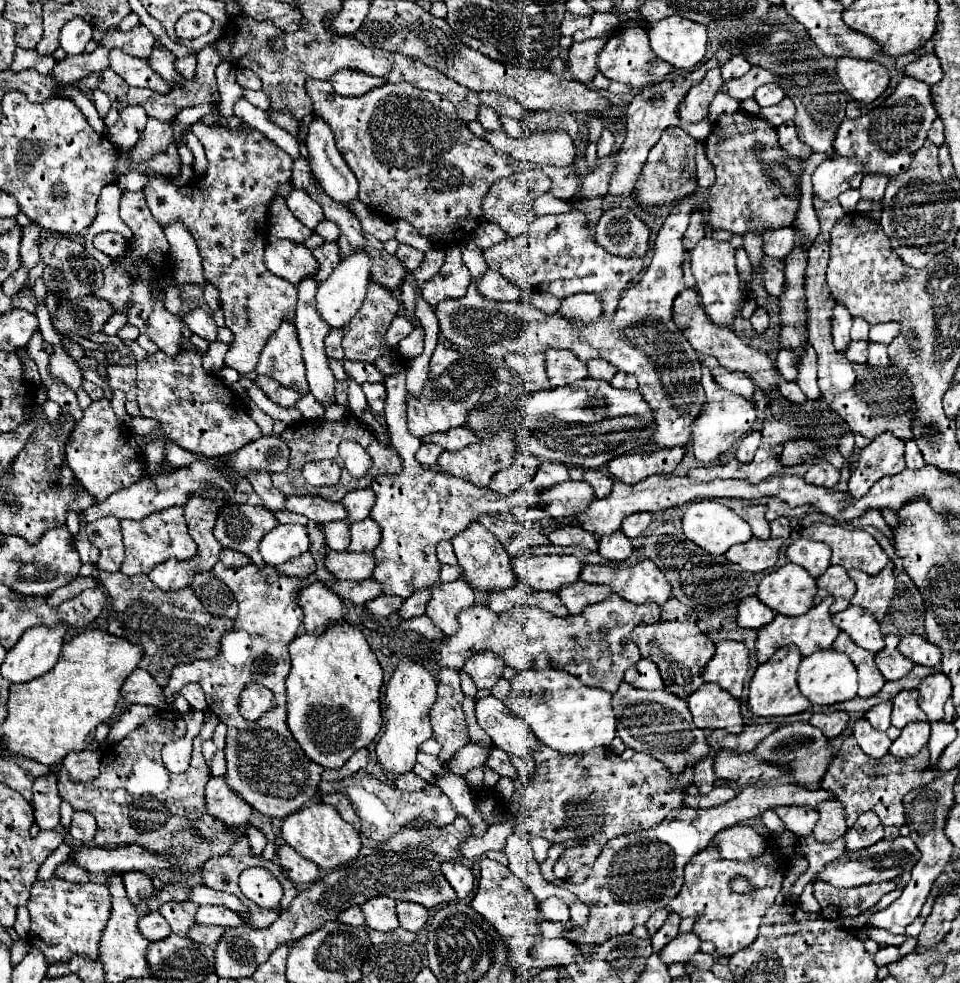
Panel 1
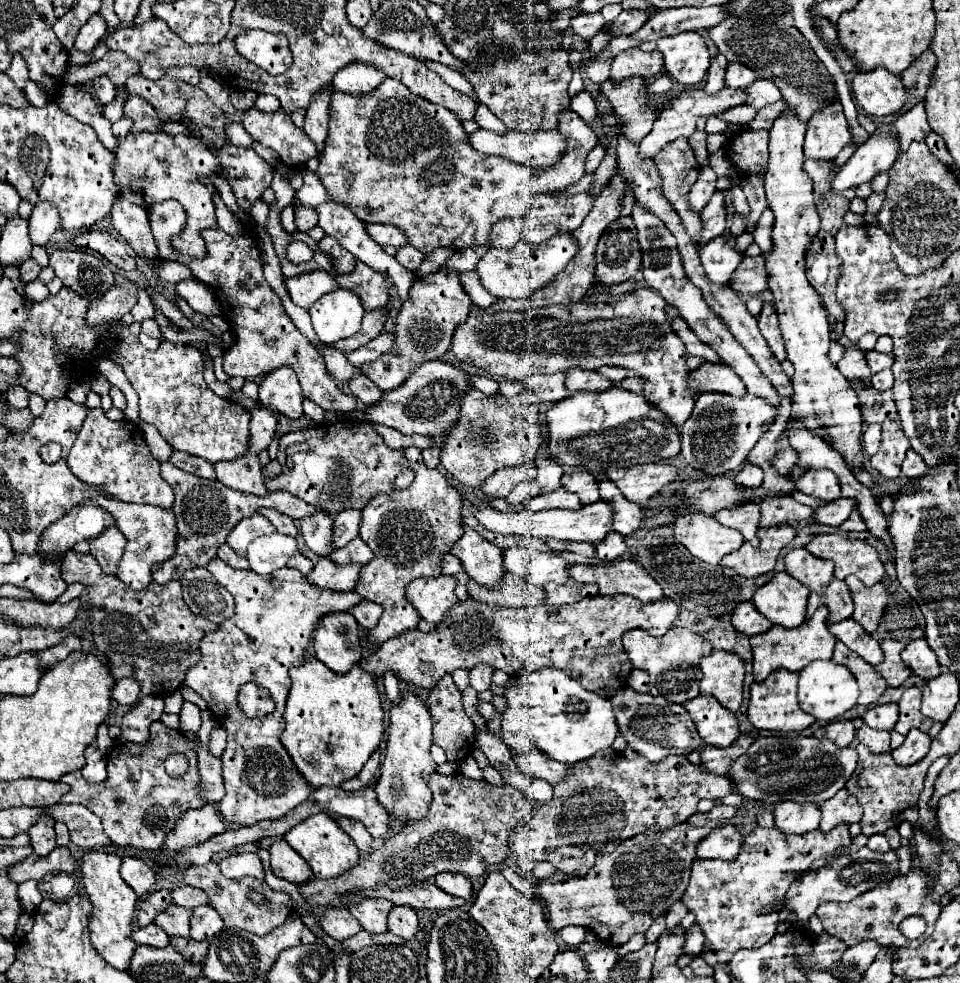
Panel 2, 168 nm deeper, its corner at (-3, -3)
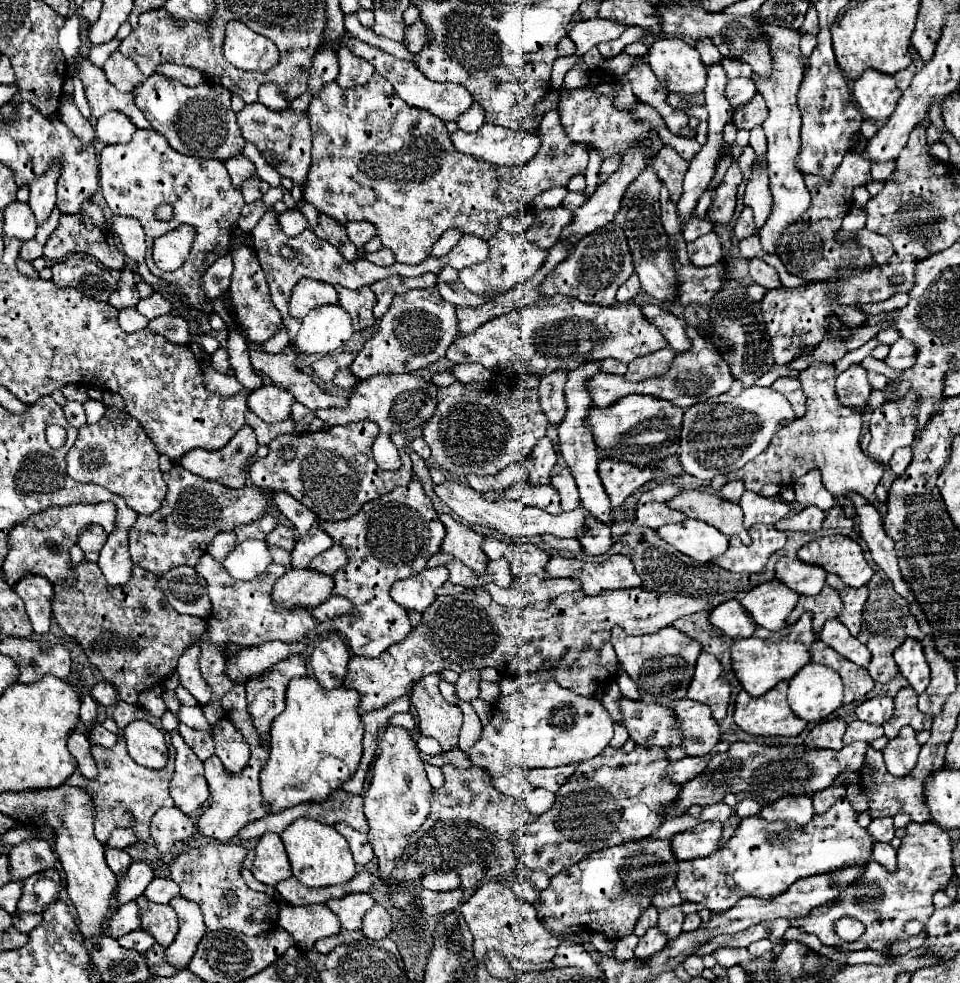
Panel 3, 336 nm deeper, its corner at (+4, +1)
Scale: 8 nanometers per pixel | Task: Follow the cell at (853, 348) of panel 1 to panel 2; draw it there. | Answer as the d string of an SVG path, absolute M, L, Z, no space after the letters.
M866 351L866 363L868 363L868 367L870 367L872 373L878 373L878 371L890 367L892 361L894 361L892 353L884 355L884 353L878 353L878 351Z

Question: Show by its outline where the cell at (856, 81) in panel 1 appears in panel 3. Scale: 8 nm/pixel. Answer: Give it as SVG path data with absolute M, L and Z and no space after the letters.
M867 69L853 87L853 97L865 115L873 121L887 121L897 107L901 91L891 75Z

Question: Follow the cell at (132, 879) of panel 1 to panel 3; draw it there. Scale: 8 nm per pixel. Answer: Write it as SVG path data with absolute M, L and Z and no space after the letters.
M105 847L105 859L107 859L107 865L109 869L115 873L115 875L121 875L129 869L131 865L131 857L127 851L119 851L119 849L109 849Z

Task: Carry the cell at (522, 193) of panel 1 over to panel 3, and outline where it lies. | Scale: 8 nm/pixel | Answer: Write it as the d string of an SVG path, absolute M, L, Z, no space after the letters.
M561 205L543 210L543 222L535 223L533 227L529 227L525 237L541 249L551 249L557 243L561 229L565 225L569 225L571 219L573 219L573 211L569 211Z

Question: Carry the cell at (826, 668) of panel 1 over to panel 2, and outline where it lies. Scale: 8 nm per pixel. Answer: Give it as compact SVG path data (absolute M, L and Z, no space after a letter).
M832 659L814 661L800 671L800 683L798 683L800 707L820 721L834 721L836 717L844 715L858 703L858 693L860 691L852 673L848 673L844 665L836 665Z

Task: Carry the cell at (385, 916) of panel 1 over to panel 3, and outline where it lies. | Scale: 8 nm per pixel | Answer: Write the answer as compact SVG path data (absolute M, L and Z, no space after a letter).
M355 893L341 899L329 899L325 905L339 917L343 929L355 931L361 929L363 915L375 905L375 901L367 893Z

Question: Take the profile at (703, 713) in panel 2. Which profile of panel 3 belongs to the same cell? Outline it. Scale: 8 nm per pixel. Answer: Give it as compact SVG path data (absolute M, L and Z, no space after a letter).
M677 699L671 701L667 709L673 709L675 717L681 723L681 745L689 757L707 755L719 743L719 723L713 719L707 705L691 699Z

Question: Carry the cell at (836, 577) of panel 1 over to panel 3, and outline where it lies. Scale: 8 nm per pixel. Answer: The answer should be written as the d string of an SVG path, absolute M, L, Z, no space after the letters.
M829 585L823 587L823 591L815 597L799 597L797 607L791 611L791 615L787 617L787 625L793 625L805 611L813 613L813 631L819 637L823 623L827 619L835 619L843 609L843 603L839 599L839 595L835 593L835 589L829 589Z

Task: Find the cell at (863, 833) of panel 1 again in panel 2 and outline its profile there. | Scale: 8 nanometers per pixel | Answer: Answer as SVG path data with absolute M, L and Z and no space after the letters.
M880 833L870 835L870 837L868 837L868 845L866 845L866 847L870 847L872 851L888 851L888 849L890 849L890 845L888 845L886 837L884 837L884 835L880 835Z

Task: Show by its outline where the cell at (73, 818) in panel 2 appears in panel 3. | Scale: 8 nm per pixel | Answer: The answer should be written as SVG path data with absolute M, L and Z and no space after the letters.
M115 829L111 833L111 839L109 839L109 847L117 847L117 849L125 849L125 847L131 847L135 845L139 839L137 835L131 831L131 829Z

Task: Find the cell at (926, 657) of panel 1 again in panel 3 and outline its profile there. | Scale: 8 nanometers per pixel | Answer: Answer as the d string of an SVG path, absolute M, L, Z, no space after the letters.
M905 639L905 643L895 651L895 661L899 673L909 681L909 687L921 695L929 685L929 665L921 643L917 639Z

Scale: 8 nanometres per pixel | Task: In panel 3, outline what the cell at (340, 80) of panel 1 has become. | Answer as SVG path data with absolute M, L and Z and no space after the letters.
M341 45L339 51L339 65L341 65L341 71L339 71L339 77L337 77L337 85L341 87L357 87L357 85L365 85L371 75L375 73L373 65L361 57L357 57L349 47Z

